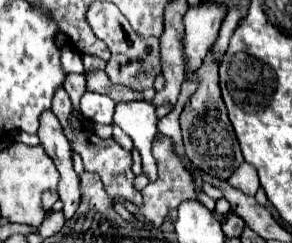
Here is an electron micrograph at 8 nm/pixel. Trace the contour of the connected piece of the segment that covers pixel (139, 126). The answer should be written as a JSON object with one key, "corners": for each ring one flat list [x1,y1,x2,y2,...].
{"corners":[[128,102,128,104,118,104,115,107,114,124,118,124,134,142,134,146,142,154,142,164,144,164,144,174,148,174,148,180,154,182,158,178,158,168,156,160,150,154,152,138,156,134,156,114,154,106,146,102]]}

